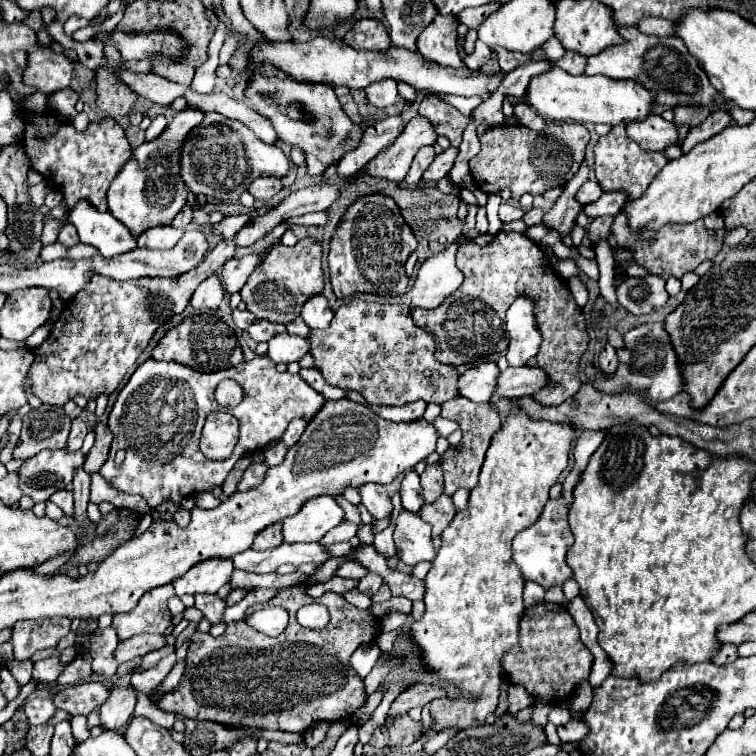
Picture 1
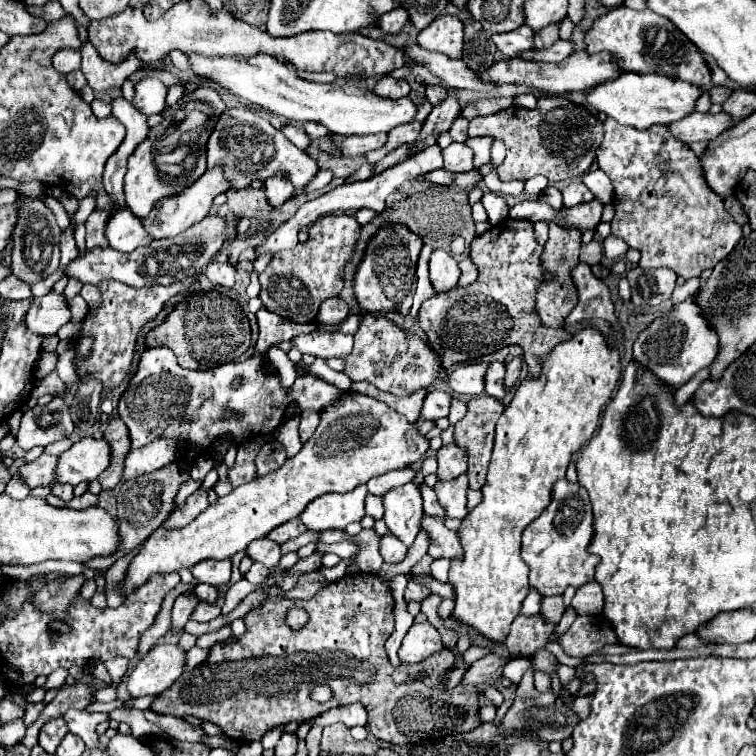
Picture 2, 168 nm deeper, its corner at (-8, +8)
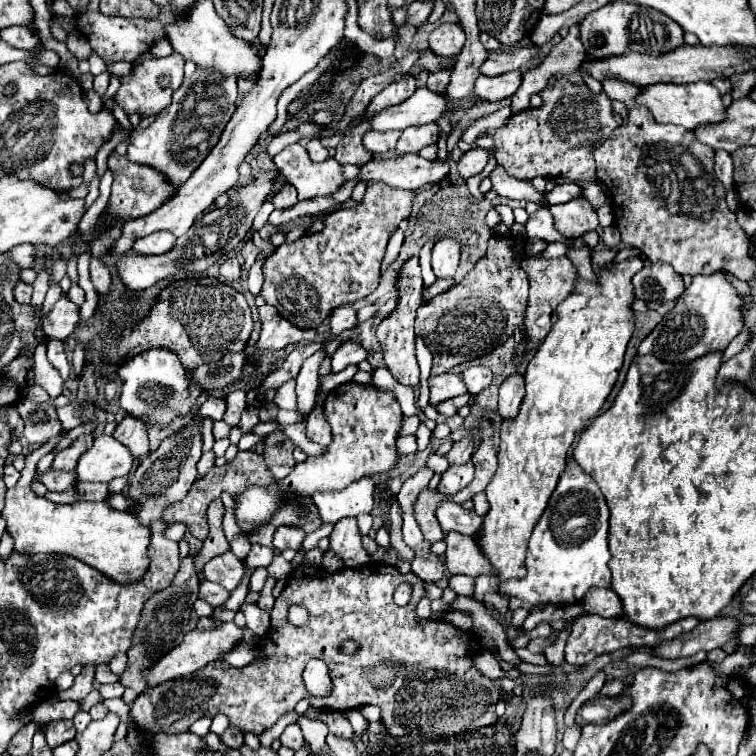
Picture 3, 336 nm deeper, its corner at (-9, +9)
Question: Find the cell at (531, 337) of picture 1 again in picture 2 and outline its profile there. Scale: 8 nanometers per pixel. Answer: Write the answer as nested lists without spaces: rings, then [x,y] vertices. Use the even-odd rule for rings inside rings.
[[[513,358],[507,364],[507,372],[505,372],[505,392],[511,392],[513,390],[513,386],[519,380],[519,374],[521,374],[521,360],[519,358]]]

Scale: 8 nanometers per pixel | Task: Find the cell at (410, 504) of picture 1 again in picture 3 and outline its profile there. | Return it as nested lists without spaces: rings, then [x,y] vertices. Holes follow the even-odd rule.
[[[448,501],[438,503],[436,519],[438,519],[444,533],[462,531],[466,535],[474,535],[478,531],[478,527],[480,527],[478,515],[474,511],[466,511],[466,509],[462,509],[462,505],[448,503]]]

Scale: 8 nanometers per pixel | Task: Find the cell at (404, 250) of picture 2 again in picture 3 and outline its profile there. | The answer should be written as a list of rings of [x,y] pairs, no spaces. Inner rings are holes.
[[[410,257],[404,261],[404,265],[400,267],[400,273],[398,273],[396,287],[398,287],[398,303],[396,303],[394,311],[378,323],[376,335],[382,345],[384,363],[390,369],[390,373],[394,375],[394,379],[404,385],[414,387],[420,379],[420,369],[418,369],[416,355],[414,355],[414,317],[416,317],[416,309],[420,307],[420,297],[422,297],[422,275],[420,275],[418,257]]]

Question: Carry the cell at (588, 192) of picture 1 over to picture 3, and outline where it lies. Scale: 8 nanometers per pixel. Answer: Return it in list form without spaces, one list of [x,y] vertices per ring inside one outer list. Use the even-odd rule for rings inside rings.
[[[560,183],[554,187],[552,193],[548,193],[548,205],[554,203],[568,203],[574,197],[582,195],[582,187],[578,183]]]

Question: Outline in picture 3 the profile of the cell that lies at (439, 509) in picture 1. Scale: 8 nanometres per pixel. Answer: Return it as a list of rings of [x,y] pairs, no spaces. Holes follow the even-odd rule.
[[[450,465],[448,471],[442,473],[440,485],[438,485],[438,493],[450,497],[454,493],[458,493],[462,487],[466,487],[470,481],[474,479],[474,465]]]

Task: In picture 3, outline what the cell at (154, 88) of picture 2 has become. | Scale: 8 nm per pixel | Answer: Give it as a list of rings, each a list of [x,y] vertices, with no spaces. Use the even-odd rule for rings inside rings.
[[[172,53],[166,59],[142,57],[142,61],[134,63],[130,75],[120,77],[120,89],[114,95],[114,99],[126,113],[140,113],[142,117],[158,115],[162,109],[166,109],[166,105],[170,105],[172,93],[182,83],[182,75],[184,75],[184,61],[182,57],[178,57],[178,53]]]

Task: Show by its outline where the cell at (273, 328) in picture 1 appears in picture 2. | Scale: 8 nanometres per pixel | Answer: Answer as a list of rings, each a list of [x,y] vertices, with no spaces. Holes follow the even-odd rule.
[[[261,308],[255,316],[259,322],[259,340],[255,344],[255,354],[267,354],[271,346],[277,346],[283,340],[291,340],[295,336],[317,330],[315,324],[295,324],[265,308]]]

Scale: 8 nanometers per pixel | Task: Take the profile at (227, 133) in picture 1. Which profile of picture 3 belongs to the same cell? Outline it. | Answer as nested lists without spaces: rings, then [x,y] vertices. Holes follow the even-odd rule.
[[[294,143],[274,155],[272,163],[280,175],[298,189],[298,199],[334,193],[338,185],[346,181],[342,177],[342,165],[338,161],[330,157],[322,163],[316,163],[308,157],[308,151],[300,143]]]

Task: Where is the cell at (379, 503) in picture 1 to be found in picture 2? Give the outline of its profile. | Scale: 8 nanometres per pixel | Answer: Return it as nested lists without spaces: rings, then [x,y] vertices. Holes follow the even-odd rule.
[[[409,482],[405,486],[393,488],[383,496],[385,502],[385,524],[387,528],[405,544],[411,546],[417,532],[421,530],[423,518],[423,498],[419,484]]]

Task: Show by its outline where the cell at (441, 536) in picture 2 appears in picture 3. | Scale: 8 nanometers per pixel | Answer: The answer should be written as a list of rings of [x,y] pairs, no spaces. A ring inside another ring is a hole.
[[[450,531],[444,537],[444,541],[446,541],[444,563],[450,573],[478,577],[486,573],[486,569],[490,569],[490,565],[486,565],[486,557],[478,553],[478,547],[474,545],[472,537]]]

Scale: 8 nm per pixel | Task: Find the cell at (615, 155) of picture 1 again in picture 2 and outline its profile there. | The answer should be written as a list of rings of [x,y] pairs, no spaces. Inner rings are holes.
[[[617,122],[605,126],[605,140],[597,150],[597,166],[611,178],[615,216],[611,220],[611,232],[623,238],[631,248],[641,250],[641,268],[671,268],[677,276],[699,278],[703,270],[717,266],[721,258],[737,246],[741,240],[741,226],[723,208],[723,198],[709,190],[699,156],[681,140],[677,140],[667,126],[653,126],[649,130],[621,128]]]

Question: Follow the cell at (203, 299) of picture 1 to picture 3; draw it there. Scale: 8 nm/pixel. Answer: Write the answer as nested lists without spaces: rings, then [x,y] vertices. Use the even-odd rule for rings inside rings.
[[[226,259],[220,265],[220,279],[226,283],[236,283],[240,279],[240,263],[236,259]]]

